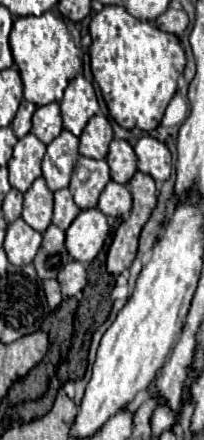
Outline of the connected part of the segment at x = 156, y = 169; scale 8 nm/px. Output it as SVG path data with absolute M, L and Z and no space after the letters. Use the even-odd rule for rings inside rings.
M142 137L136 147L138 155L138 169L146 175L152 175L156 181L168 181L172 173L172 155L168 147L154 139L154 137Z

